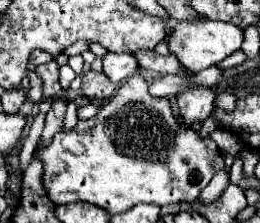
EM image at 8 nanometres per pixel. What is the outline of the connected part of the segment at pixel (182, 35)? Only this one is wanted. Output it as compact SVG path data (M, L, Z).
M178 22L172 28L172 34L168 38L168 48L172 54L176 54L176 58L180 60L182 66L186 66L192 72L200 72L208 66L214 66L218 62L222 62L224 58L228 58L230 54L234 54L236 50L240 50L244 40L242 30L238 30L238 26L226 24L226 22L192 22L192 24L184 24Z

